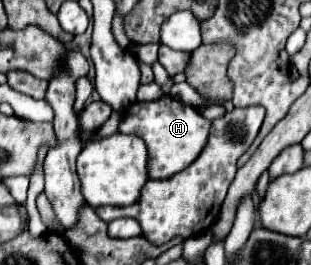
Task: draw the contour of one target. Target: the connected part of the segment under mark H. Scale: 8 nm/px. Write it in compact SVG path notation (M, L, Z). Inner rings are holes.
M165 95L159 101L133 103L119 123L119 133L133 133L145 141L149 155L149 179L167 179L197 159L197 153L201 153L205 137L209 135L209 121L203 119L191 105Z

